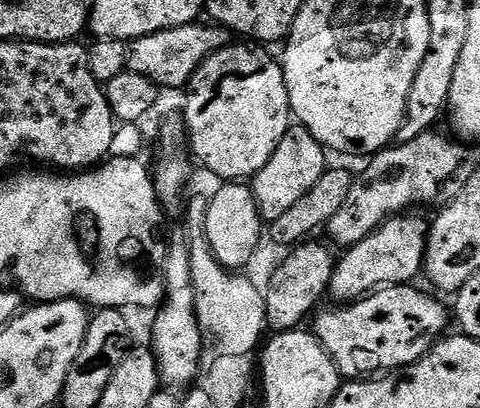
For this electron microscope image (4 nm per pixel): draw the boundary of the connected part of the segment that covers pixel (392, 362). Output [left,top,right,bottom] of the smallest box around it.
[311,284,450,380]

